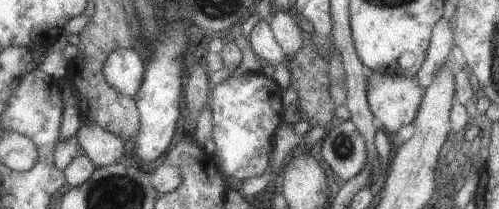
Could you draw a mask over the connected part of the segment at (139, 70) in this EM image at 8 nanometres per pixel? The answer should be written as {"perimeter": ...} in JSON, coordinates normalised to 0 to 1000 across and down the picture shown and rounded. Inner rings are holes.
{"perimeter":[[[244,225],[216,273],[210,359],[228,421],[271,464],[289,402],[293,311],[295,301],[273,239]]]}

